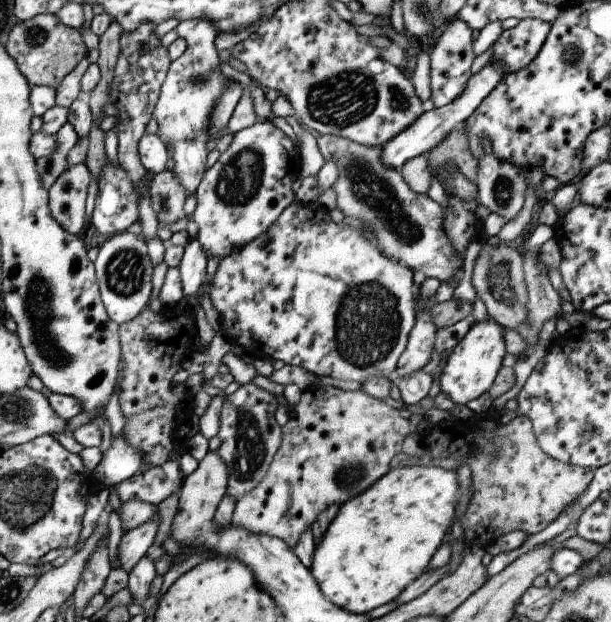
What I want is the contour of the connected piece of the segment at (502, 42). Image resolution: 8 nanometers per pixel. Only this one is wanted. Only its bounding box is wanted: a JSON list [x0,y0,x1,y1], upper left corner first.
[488,18,550,75]

